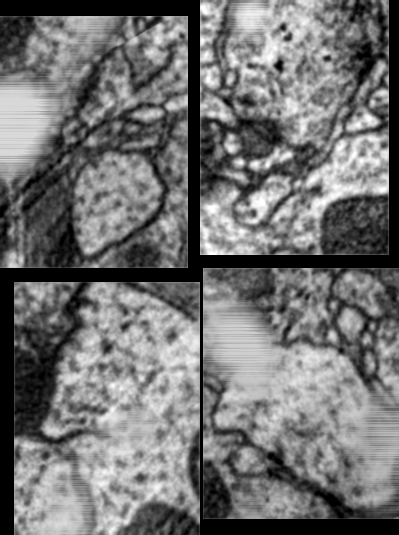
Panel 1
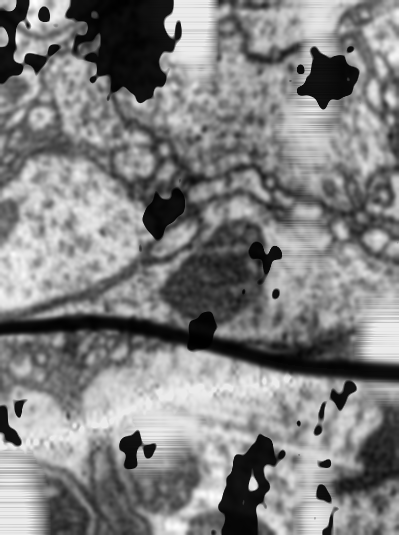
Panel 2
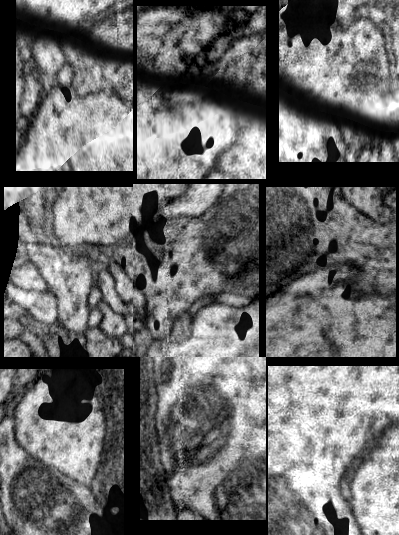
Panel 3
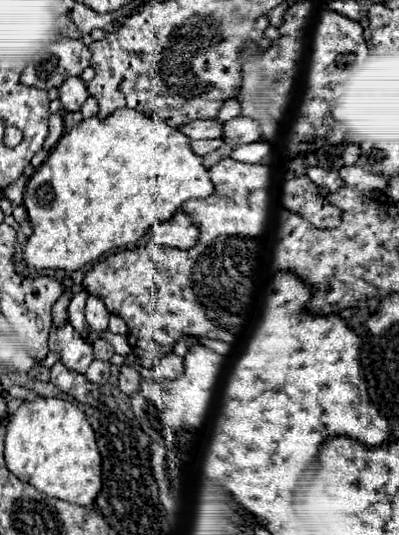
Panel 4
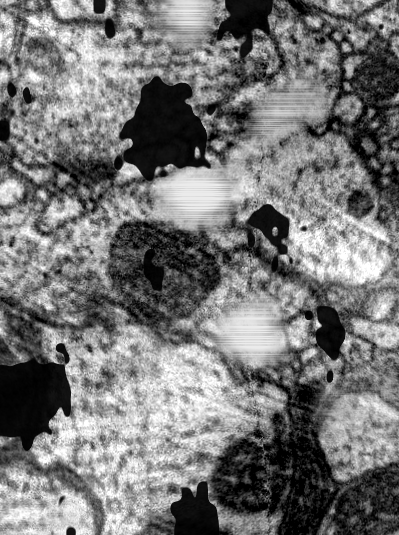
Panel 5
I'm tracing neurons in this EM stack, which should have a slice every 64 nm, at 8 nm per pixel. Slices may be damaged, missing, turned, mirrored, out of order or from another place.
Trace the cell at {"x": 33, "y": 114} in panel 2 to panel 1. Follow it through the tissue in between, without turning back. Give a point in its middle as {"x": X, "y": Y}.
{"x": 349, "y": 324}

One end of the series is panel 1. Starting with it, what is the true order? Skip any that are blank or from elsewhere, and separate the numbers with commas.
1, 4, 3, 5, 2

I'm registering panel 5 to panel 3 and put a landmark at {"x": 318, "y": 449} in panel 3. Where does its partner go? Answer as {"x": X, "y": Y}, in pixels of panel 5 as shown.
{"x": 118, "y": 485}

